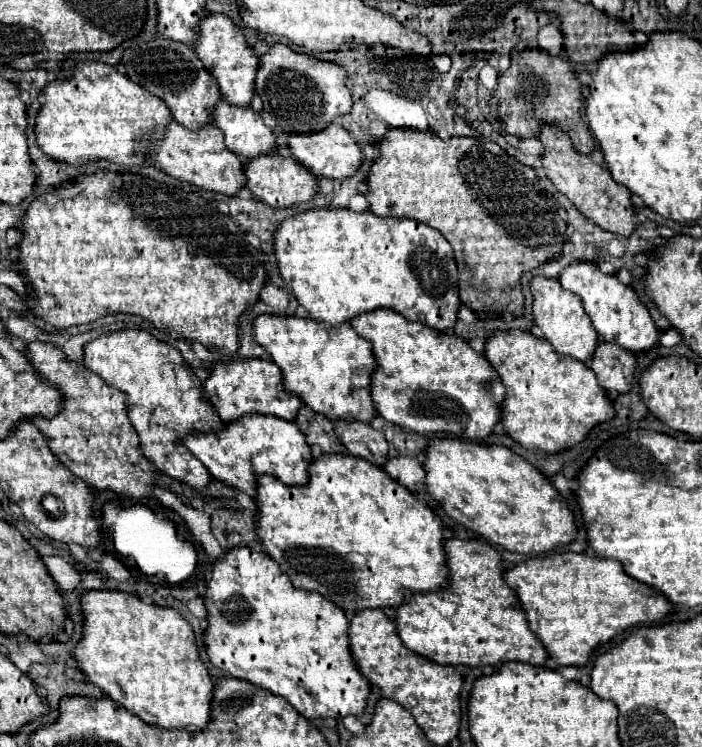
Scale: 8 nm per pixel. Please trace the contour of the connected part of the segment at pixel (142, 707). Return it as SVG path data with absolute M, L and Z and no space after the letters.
M88 590L82 594L82 612L84 612L84 638L82 642L76 646L76 652L74 652L74 658L80 666L80 670L86 674L86 678L100 686L108 698L112 698L114 702L120 702L122 706L126 706L126 710L130 710L132 714L136 714L138 718L142 718L144 722L148 724L154 724L154 726L160 726L160 728L192 728L192 730L204 730L210 722L210 702L212 702L212 694L214 694L214 680L208 672L208 668L204 666L204 662L200 660L200 654L198 654L198 644L196 644L196 636L192 632L192 626L172 608L162 608L162 606L156 606L156 604L144 604L138 596L134 594L126 594L126 592L114 592L114 590Z

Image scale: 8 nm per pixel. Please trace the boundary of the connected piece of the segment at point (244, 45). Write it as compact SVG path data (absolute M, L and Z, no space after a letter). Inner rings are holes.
M208 14L200 24L200 38L194 46L194 52L200 56L208 72L218 80L226 102L234 106L250 106L252 96L256 94L254 78L258 72L260 58L248 44L246 36L242 34L242 28L234 24L232 18L224 14Z

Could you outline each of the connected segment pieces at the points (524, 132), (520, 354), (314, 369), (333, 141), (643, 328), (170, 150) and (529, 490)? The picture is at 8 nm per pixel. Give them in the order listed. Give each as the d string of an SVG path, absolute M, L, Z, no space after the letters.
M524 50L512 56L512 66L498 78L498 90L490 104L500 116L504 132L518 138L536 138L542 124L560 126L570 134L574 146L582 154L592 154L598 148L584 122L582 84L576 78L574 66L562 56L550 56L540 50Z
M520 330L498 332L486 342L486 358L512 392L502 406L502 426L528 450L564 452L580 444L596 424L616 416L606 390L596 382L596 374L584 362L558 354L544 338Z
M264 314L254 320L254 338L268 350L274 364L280 366L284 388L300 396L314 412L330 420L364 424L378 416L370 398L370 378L378 364L370 342L360 338L350 324L328 326L312 318Z
M332 122L332 126L328 126L324 132L318 134L308 134L308 136L294 134L288 138L288 146L292 156L300 164L304 164L316 176L324 176L324 178L350 178L356 174L356 170L364 160L360 144L340 122Z
M580 262L580 264L566 266L564 272L560 274L560 284L566 290L570 290L582 298L586 314L592 318L592 324L604 342L618 344L630 352L650 350L658 344L660 332L656 330L656 324L654 324L648 308L638 300L638 296L632 288L618 282L616 276L604 274L598 268L598 264Z
M172 122L166 130L162 144L156 146L156 150L152 150L148 158L156 168L162 168L166 174L216 194L236 196L238 190L246 186L242 158L226 148L226 144L222 142L222 132L214 126L204 126L202 130L192 132L178 122Z
M434 438L430 440L426 450L424 470L428 494L438 502L444 502L446 514L464 524L468 530L474 530L480 536L488 538L496 546L518 554L540 554L550 552L556 546L566 546L576 538L578 526L574 512L562 500L558 490L536 466L504 446L480 446L458 438Z

